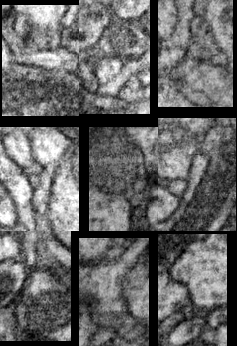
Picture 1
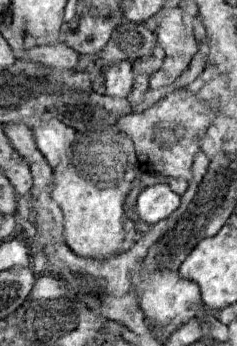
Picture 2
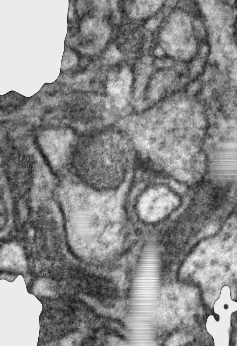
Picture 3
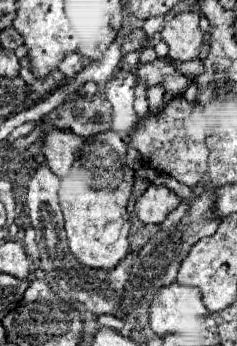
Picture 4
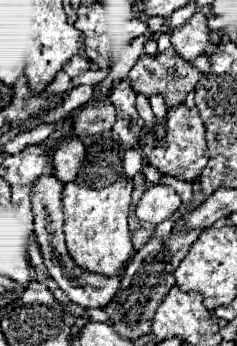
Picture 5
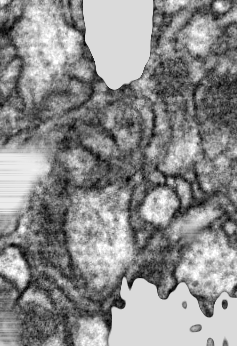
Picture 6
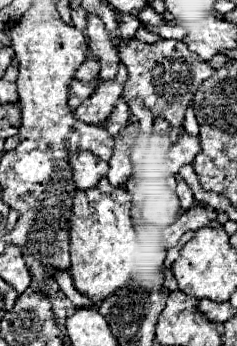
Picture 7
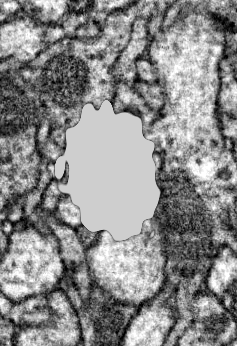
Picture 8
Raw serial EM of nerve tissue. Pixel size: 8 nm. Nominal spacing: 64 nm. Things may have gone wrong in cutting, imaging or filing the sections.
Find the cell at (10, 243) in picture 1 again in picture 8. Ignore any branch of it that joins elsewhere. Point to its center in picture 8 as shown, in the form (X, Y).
(226, 268)

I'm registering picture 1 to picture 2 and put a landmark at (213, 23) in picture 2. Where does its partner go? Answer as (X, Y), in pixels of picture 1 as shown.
(209, 14)

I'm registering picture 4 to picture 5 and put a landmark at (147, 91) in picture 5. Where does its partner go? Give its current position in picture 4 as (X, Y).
(147, 91)

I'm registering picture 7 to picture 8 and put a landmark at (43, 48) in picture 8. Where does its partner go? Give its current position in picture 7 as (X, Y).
(193, 48)

